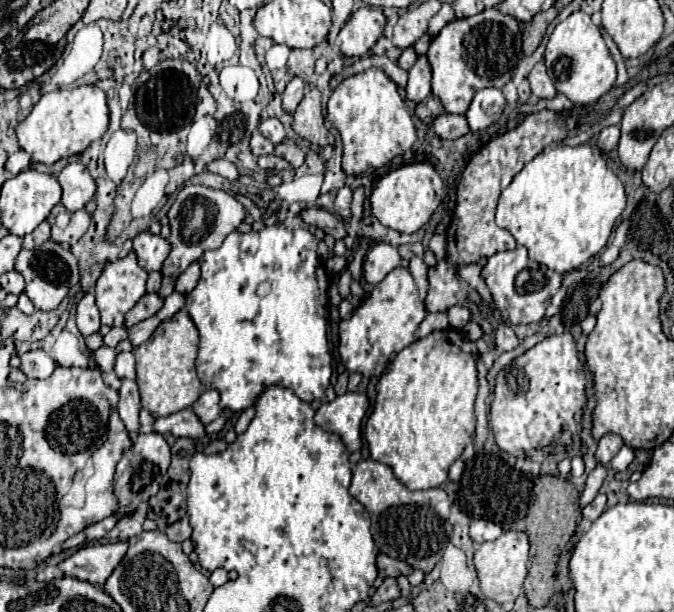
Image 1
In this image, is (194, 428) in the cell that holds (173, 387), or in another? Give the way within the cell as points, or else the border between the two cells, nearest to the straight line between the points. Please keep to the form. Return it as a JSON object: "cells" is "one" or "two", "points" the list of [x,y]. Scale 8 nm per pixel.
{"cells":"two","points":[[156,417],[165,417],[168,415],[172,415],[172,413],[178,413],[178,411],[182,411],[182,409],[192,408]]}

